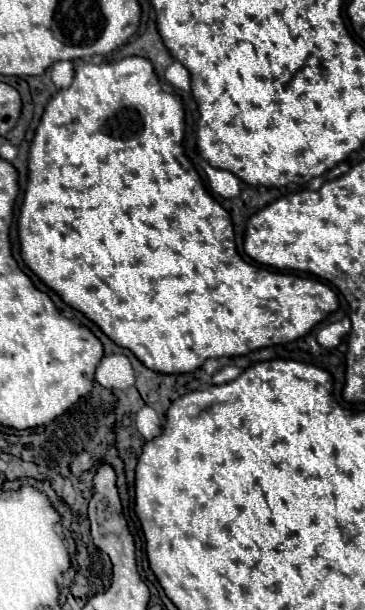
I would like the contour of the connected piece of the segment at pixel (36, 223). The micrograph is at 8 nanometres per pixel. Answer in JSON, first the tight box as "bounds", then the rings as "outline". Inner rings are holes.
{"bounds":[18,56,338,374],"outline":[[[128,56],[118,62],[92,64],[86,60],[74,62],[74,82],[70,88],[60,90],[46,106],[44,116],[36,128],[36,136],[30,146],[30,176],[28,188],[24,194],[24,204],[18,218],[20,232],[20,252],[24,262],[38,274],[38,278],[50,286],[60,298],[72,308],[86,314],[100,330],[110,336],[118,346],[128,348],[136,358],[150,370],[164,374],[187,374],[200,368],[208,358],[220,356],[242,356],[252,350],[292,342],[310,334],[321,322],[326,321],[328,314],[338,308],[336,292],[322,280],[286,272],[272,272],[262,266],[246,262],[236,250],[236,236],[232,228],[230,214],[214,200],[214,196],[204,186],[190,158],[182,148],[184,140],[184,106],[182,98],[172,92],[164,92],[162,84],[154,72],[150,60],[142,56]]]}

